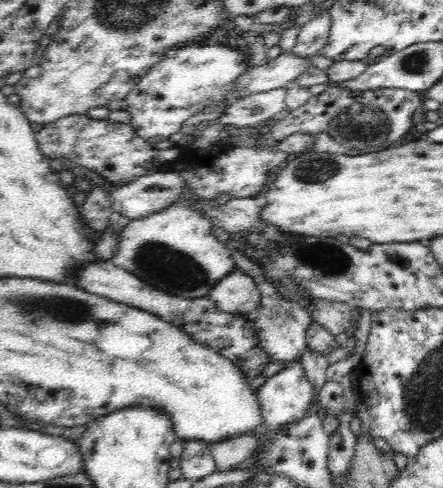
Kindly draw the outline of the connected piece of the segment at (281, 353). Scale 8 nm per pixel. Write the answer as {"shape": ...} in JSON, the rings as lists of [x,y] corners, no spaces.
{"shape":[[[211,226],[211,232],[218,238],[223,244],[228,247],[228,250],[232,253],[234,261],[237,264],[237,270],[248,275],[257,284],[257,289],[260,293],[259,305],[256,313],[252,316],[253,335],[256,337],[256,346],[260,352],[267,354],[269,359],[276,360],[276,362],[289,363],[291,360],[300,357],[300,354],[307,348],[306,342],[306,326],[308,326],[312,320],[309,312],[305,309],[304,304],[290,302],[284,300],[277,292],[275,288],[264,279],[262,275],[262,268],[256,266],[253,262],[250,262],[247,258],[244,258],[239,250],[235,249],[235,243],[231,239],[230,234],[219,226]]]}

